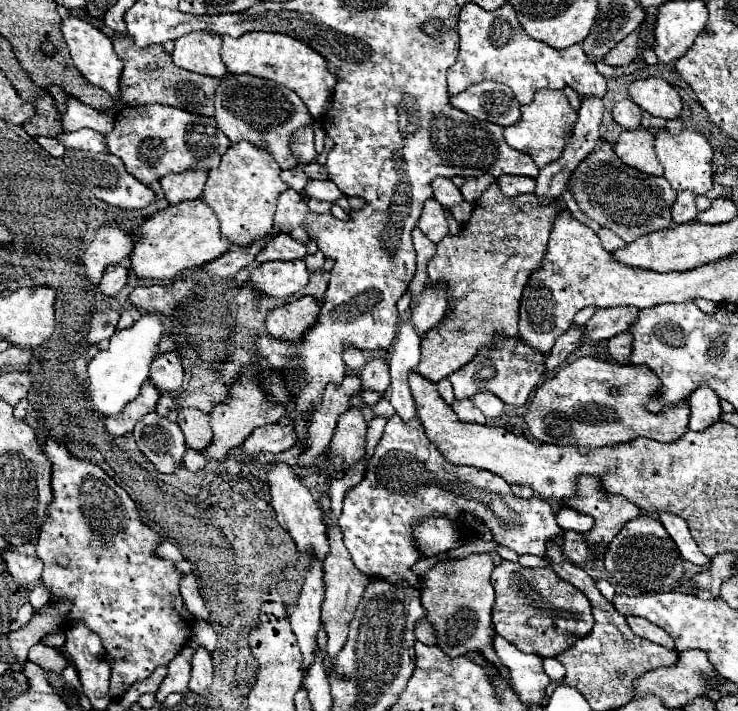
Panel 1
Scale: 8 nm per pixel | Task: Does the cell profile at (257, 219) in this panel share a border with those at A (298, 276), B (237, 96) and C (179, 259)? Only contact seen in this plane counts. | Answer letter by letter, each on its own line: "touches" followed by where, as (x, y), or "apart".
A: apart
B: touches (262, 149)
C: touches (218, 221)

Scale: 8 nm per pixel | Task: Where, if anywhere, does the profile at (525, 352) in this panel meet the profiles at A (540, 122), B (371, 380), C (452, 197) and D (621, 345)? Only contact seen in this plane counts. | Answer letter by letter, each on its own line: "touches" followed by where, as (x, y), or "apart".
A: apart
B: apart
C: apart
D: apart

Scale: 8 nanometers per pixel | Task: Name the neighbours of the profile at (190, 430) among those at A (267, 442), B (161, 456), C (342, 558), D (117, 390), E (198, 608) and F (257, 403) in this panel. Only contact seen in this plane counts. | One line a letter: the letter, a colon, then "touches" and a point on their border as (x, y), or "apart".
A: apart
B: touches (183, 435)
C: apart
D: apart
E: apart
F: touches (211, 432)

